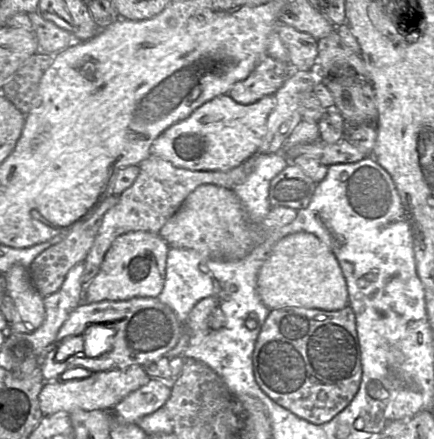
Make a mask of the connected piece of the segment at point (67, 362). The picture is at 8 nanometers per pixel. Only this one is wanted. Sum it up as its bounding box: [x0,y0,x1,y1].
[39,297,185,383]

